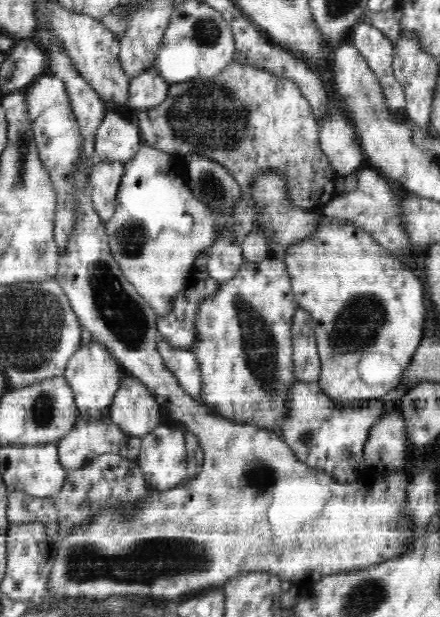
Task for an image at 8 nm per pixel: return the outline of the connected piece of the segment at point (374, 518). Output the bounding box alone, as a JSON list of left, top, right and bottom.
[33,16,419,601]

